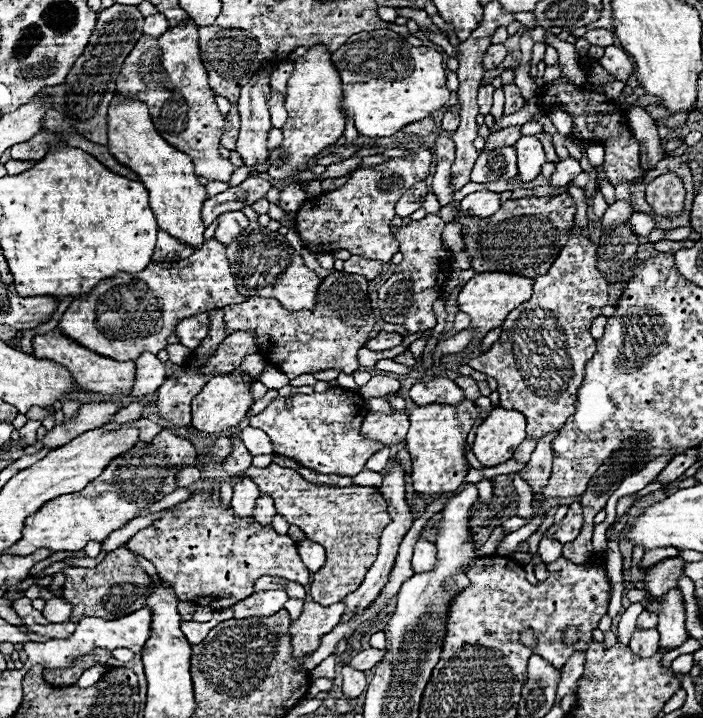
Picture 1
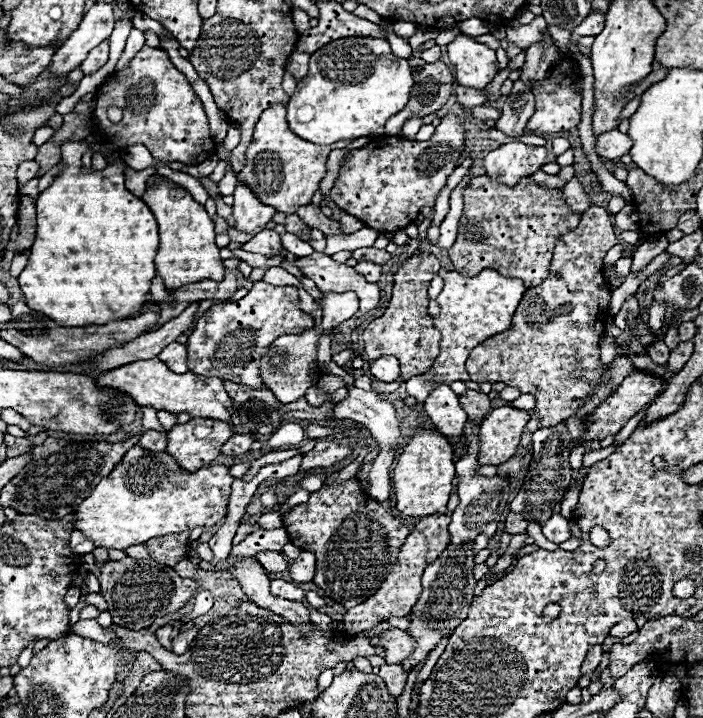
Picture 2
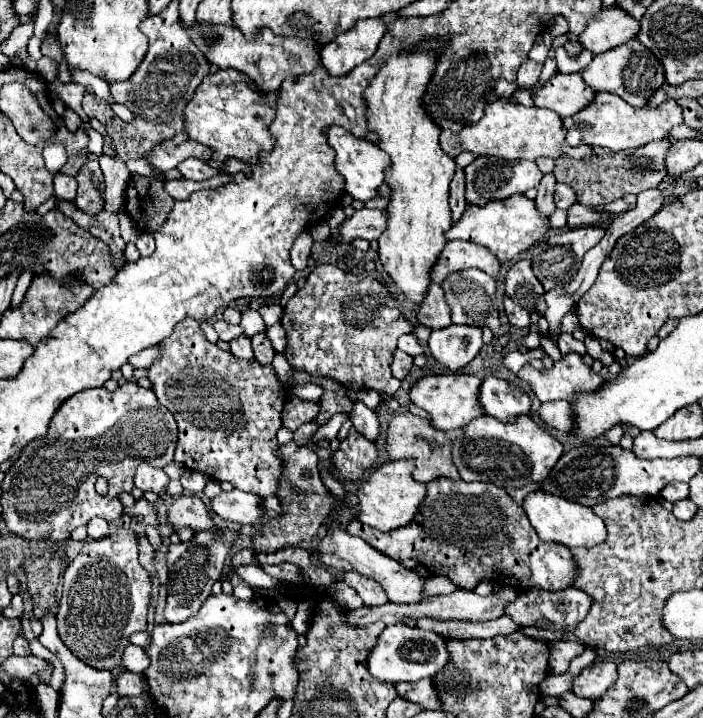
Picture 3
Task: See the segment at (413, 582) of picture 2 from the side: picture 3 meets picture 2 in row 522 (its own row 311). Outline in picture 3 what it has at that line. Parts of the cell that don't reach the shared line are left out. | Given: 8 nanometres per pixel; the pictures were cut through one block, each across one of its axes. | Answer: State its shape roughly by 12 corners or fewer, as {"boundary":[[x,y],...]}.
{"boundary":[[434,282],[418,308],[430,330],[452,324],[444,290]]}

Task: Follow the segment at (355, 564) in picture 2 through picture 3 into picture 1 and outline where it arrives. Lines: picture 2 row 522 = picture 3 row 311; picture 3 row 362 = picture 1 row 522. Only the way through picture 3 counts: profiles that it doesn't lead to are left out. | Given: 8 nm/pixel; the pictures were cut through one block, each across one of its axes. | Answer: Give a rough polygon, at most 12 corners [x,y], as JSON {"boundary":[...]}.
{"boundary":[[248,468],[276,512],[326,548],[310,594],[354,592],[390,524],[372,486]]}

